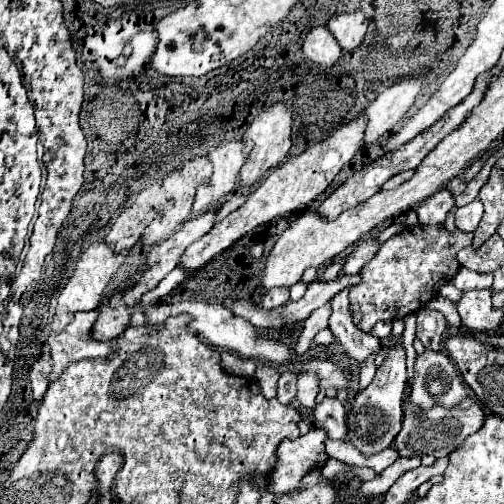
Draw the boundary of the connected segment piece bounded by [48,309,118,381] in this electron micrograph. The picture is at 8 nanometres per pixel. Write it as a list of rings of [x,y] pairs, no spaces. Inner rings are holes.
[[[98,309],[86,313],[80,311],[74,315],[74,321],[62,333],[51,331],[48,339],[52,358],[50,381],[60,379],[62,371],[70,363],[110,355],[110,351],[118,345],[118,339],[98,341],[92,337],[92,327],[96,319],[98,319]]]

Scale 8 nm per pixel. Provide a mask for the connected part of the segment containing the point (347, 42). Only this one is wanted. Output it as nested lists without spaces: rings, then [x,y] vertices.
[[[360,11],[348,13],[348,15],[338,15],[328,21],[330,33],[334,35],[334,39],[338,39],[338,45],[344,51],[354,51],[356,47],[362,45],[366,27],[368,27],[368,21]]]

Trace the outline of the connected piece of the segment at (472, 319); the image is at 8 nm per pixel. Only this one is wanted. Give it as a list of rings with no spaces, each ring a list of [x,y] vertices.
[[[488,289],[466,291],[458,303],[458,313],[462,323],[474,331],[496,331],[502,325],[500,309],[494,309],[490,303]]]

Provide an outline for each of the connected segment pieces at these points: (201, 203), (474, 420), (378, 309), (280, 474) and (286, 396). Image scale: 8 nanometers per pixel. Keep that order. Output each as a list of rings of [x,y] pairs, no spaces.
[[[226,141],[220,147],[216,147],[214,151],[210,151],[209,158],[212,162],[212,167],[214,167],[214,171],[212,171],[212,177],[209,178],[208,182],[197,188],[192,205],[192,211],[195,213],[208,208],[212,203],[225,199],[228,193],[236,191],[236,187],[238,187],[238,171],[240,171],[240,167],[246,161],[244,143],[242,141]]]
[[[404,399],[404,421],[402,421],[402,431],[396,435],[394,447],[400,451],[400,455],[412,457],[412,455],[434,455],[434,457],[446,457],[454,449],[462,445],[462,441],[476,433],[484,425],[484,411],[482,407],[472,401],[464,399],[458,407],[454,409],[444,409],[444,407],[432,407],[430,411],[424,411],[420,415],[414,415],[414,407],[408,399]]]
[[[444,225],[406,227],[390,237],[364,265],[364,271],[360,271],[362,283],[350,289],[350,301],[358,303],[362,311],[362,319],[356,327],[370,331],[378,321],[402,319],[426,307],[426,303],[438,295],[440,287],[460,271],[456,253],[468,245],[472,245],[472,233],[460,229],[448,231]]]
[[[310,429],[296,441],[286,439],[278,447],[278,463],[270,475],[268,491],[286,493],[290,489],[296,489],[308,473],[316,471],[318,465],[324,465],[328,459],[324,439],[324,429]]]
[[[284,371],[278,379],[278,395],[276,399],[282,405],[288,405],[296,397],[296,377],[292,371]]]

